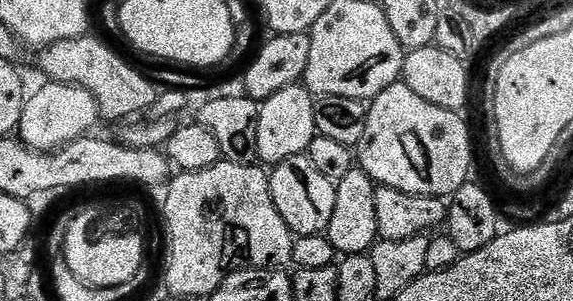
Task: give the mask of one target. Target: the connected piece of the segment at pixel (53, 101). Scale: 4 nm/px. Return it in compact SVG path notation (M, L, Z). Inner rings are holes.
M47 81L45 85L27 97L16 134L32 150L53 152L77 138L87 137L93 131L90 129L100 122L100 115L92 92L63 82Z

